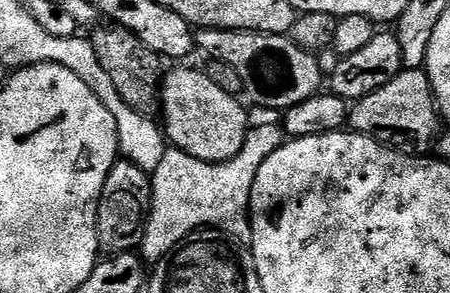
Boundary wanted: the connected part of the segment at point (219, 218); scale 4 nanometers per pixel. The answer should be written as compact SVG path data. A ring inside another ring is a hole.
M279 124L256 125L249 132L238 156L219 163L199 161L180 149L169 148L162 163L158 163L156 172L151 174L152 212L148 214L144 239L138 246L143 260L148 263L163 261L177 245L191 238L195 229L204 229L207 225L217 225L233 233L228 234L233 238L251 238L250 206L258 167L262 167L262 163L270 159L285 140L286 134Z

